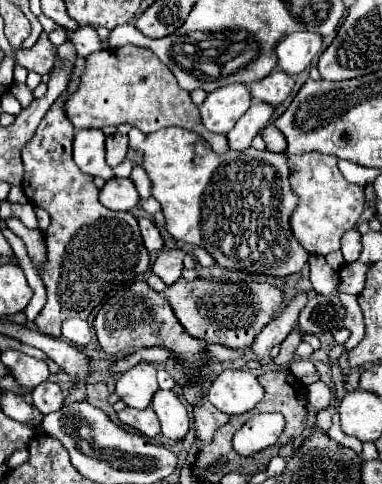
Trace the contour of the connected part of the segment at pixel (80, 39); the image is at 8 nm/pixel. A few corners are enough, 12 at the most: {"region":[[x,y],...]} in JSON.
{"region":[[94,27],[66,29],[66,37],[80,57],[100,51]]}

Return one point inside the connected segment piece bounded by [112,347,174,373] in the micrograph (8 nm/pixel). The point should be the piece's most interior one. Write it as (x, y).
(159, 354)

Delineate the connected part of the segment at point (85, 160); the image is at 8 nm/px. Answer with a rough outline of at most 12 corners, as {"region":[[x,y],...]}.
{"region":[[78,129],[74,161],[84,173],[110,181],[106,135]]}

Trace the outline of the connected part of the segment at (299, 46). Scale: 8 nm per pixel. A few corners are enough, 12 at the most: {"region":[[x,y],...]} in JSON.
{"region":[[290,33],[276,47],[278,69],[298,75],[322,51],[322,35]]}

